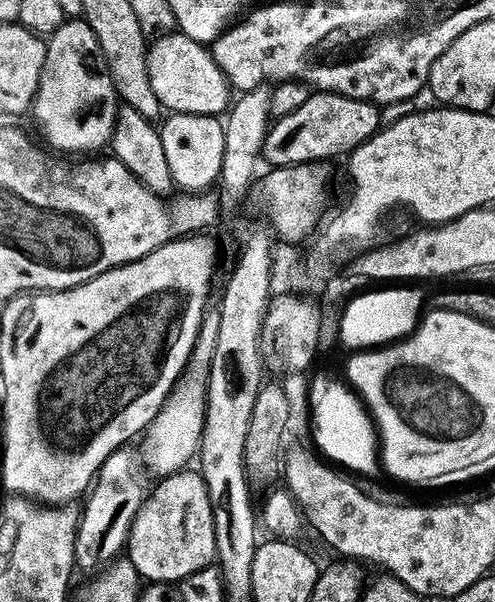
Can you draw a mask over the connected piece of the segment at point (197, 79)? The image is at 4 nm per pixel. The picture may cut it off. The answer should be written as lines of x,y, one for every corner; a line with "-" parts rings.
178,30
164,32
150,41
147,50
149,84
168,113
184,112
222,117
233,100
233,89
211,57
210,47
198,44

